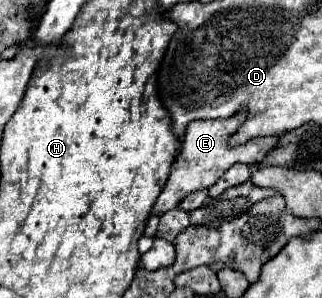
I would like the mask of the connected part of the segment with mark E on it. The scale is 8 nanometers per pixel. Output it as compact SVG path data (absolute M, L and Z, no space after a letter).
M239 112L239 116L225 118L225 120L195 120L187 126L185 136L183 136L183 146L181 146L179 154L175 156L169 180L151 210L153 216L163 216L171 208L179 206L179 202L189 192L195 192L199 188L211 188L223 176L223 172L227 168L231 168L233 164L237 164L237 162L255 164L255 160L261 160L263 152L267 152L267 148L271 148L271 144L275 144L275 136L271 136L271 138L255 138L255 140L249 140L247 144L235 146L235 148L229 146L227 136L231 132L235 132L235 128L239 128L239 124L243 124L243 112Z

